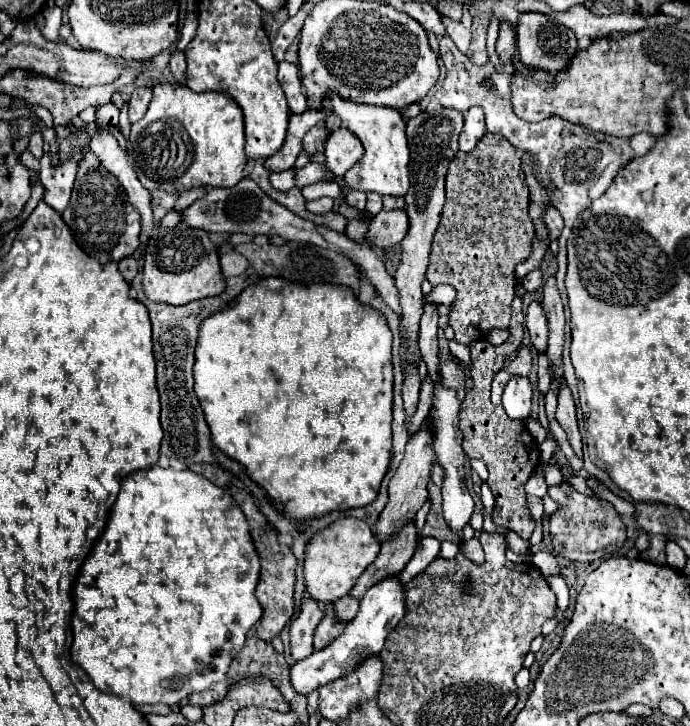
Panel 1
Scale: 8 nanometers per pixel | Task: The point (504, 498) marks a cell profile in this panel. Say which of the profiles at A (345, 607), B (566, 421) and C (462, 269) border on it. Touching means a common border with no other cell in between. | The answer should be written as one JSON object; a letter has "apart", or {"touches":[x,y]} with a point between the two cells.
{"A":"apart","B":"apart","C":{"touches":[475,341]}}

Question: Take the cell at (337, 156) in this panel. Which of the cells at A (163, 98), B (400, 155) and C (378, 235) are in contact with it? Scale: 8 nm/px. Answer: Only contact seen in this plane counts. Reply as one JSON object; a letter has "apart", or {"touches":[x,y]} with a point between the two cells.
{"A":"apart","B":{"touches":[361,144]},"C":"apart"}

